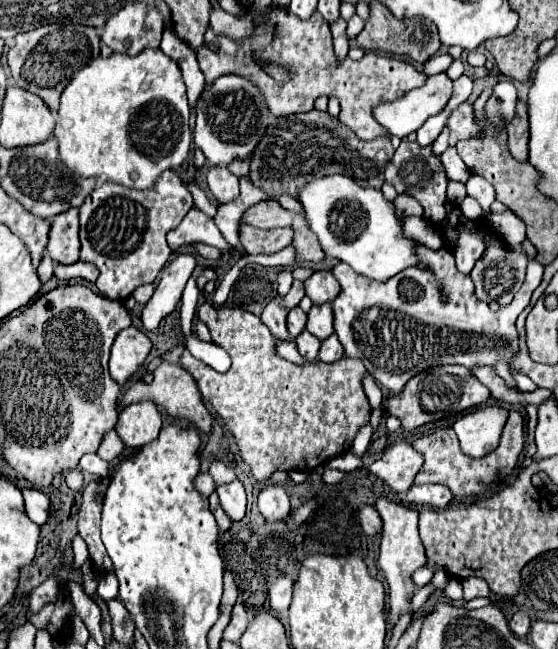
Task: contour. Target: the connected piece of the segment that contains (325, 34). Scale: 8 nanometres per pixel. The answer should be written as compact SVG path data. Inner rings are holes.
M272 6L268 12L254 12L254 8L248 8L246 14L254 14L254 32L248 38L232 40L228 36L214 34L214 30L208 28L208 34L204 34L204 44L216 42L220 46L220 52L212 52L206 46L200 46L200 50L196 50L200 70L204 72L208 82L224 74L248 78L264 92L266 104L274 116L310 112L318 96L336 96L340 100L338 119L342 124L348 126L360 140L374 140L376 136L386 136L386 132L372 118L372 108L380 102L392 102L426 82L426 76L418 72L410 62L386 58L376 52L366 52L358 62L350 58L338 62L332 46L330 24L324 22L320 12L314 12L308 20L298 18L288 8L276 6ZM260 60L286 66L292 74L290 80L284 84L276 82L260 68Z

